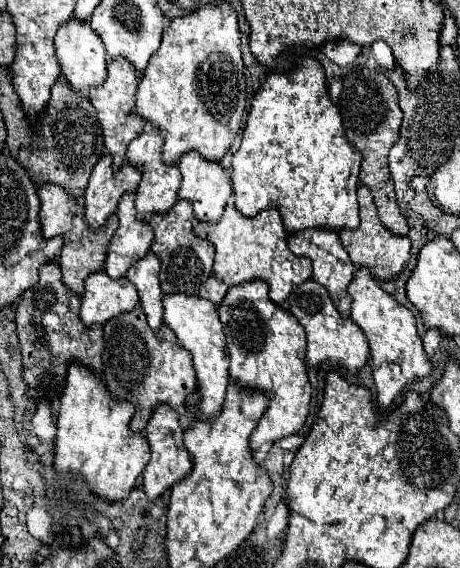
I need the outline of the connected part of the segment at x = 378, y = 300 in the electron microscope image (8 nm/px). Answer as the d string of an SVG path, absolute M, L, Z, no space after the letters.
M358 269L352 283L348 285L348 295L352 297L352 313L354 323L364 331L366 341L370 345L370 365L372 377L376 383L376 403L380 409L388 409L394 399L404 391L406 385L414 383L430 375L432 363L426 359L422 351L422 341L416 331L416 319L412 311L402 307L394 297L390 297L378 281L370 277L368 269Z

